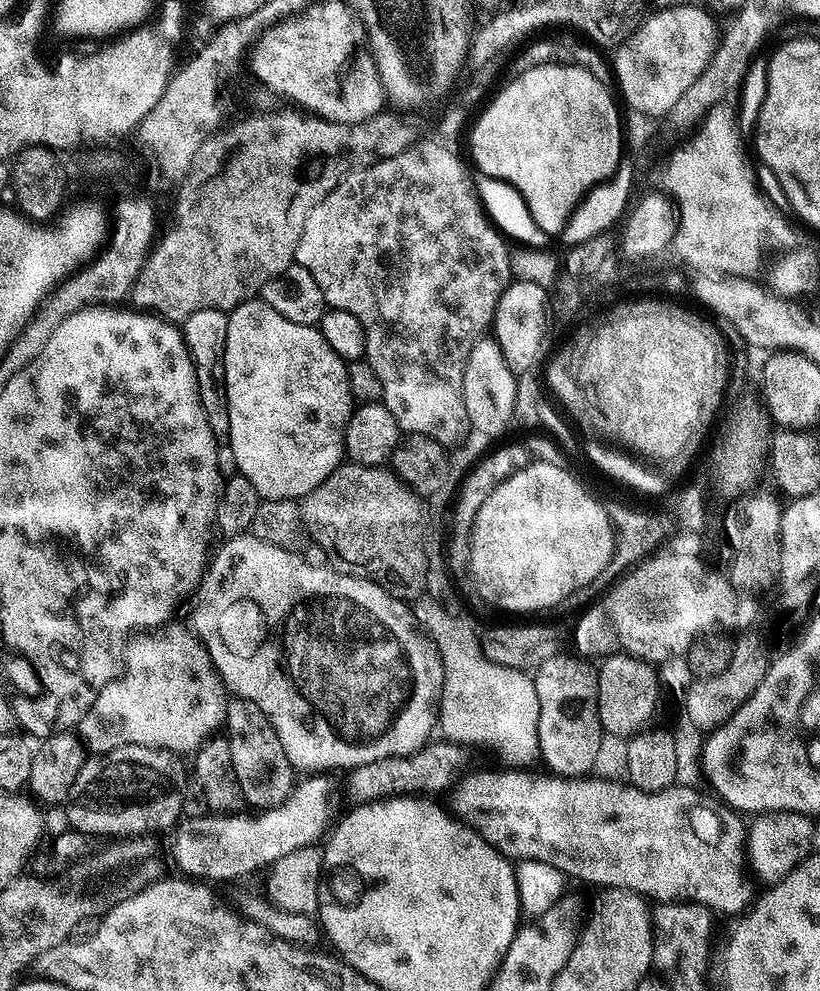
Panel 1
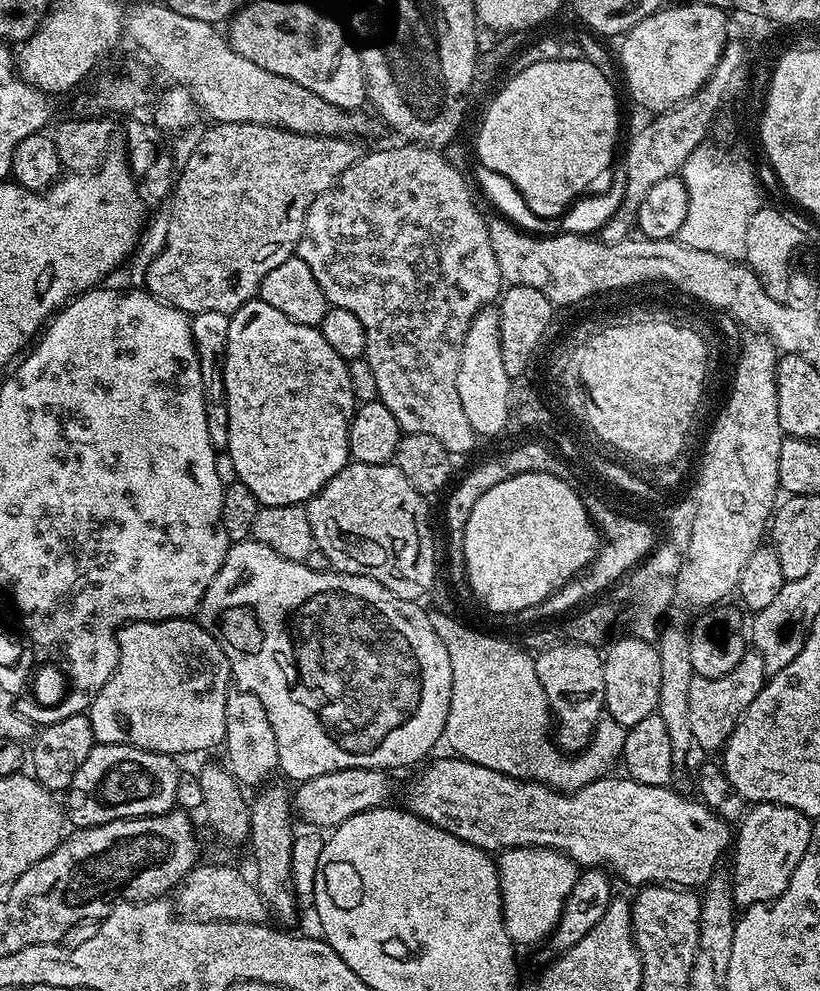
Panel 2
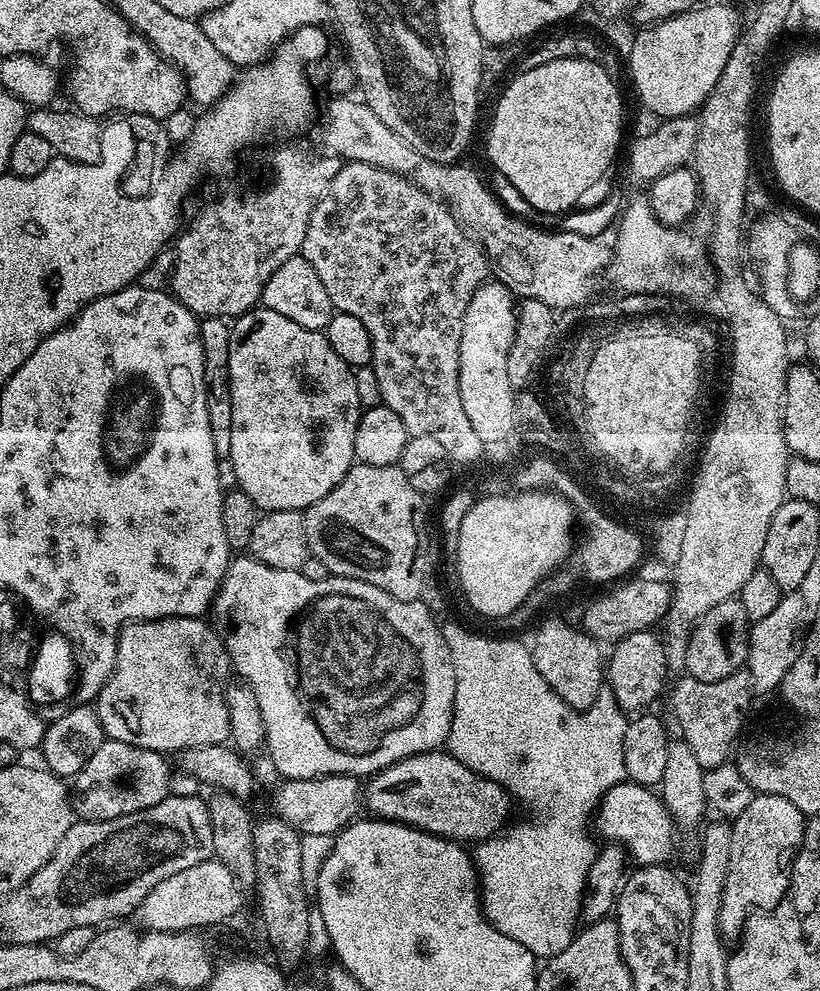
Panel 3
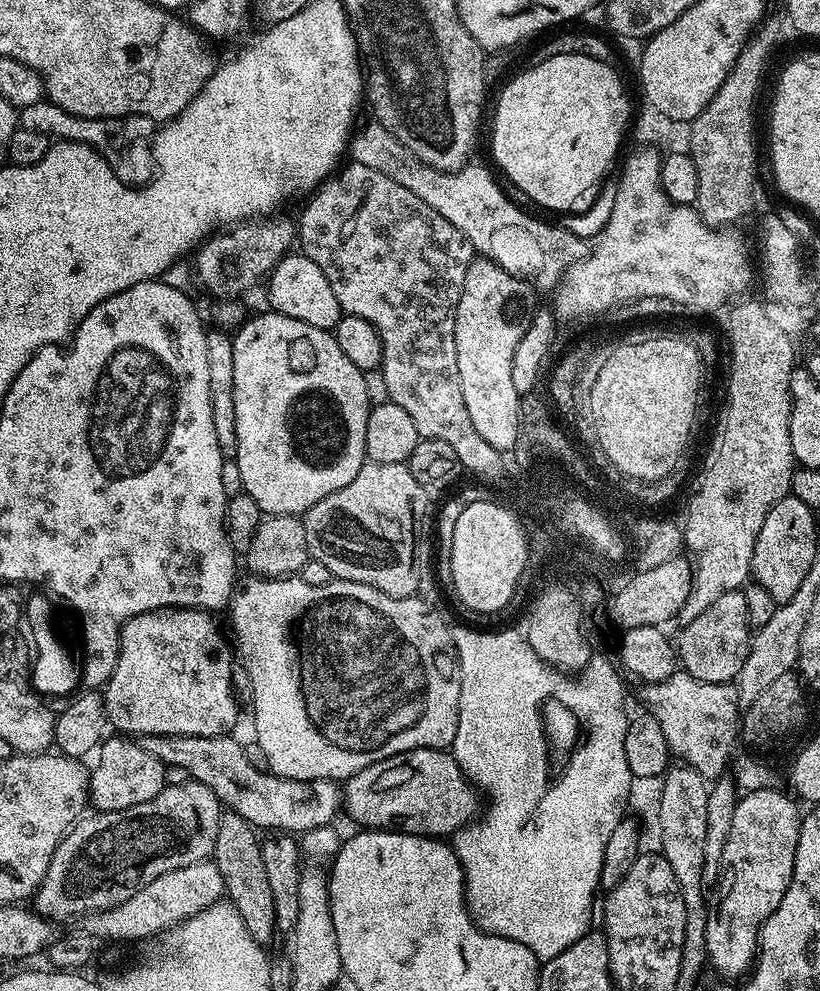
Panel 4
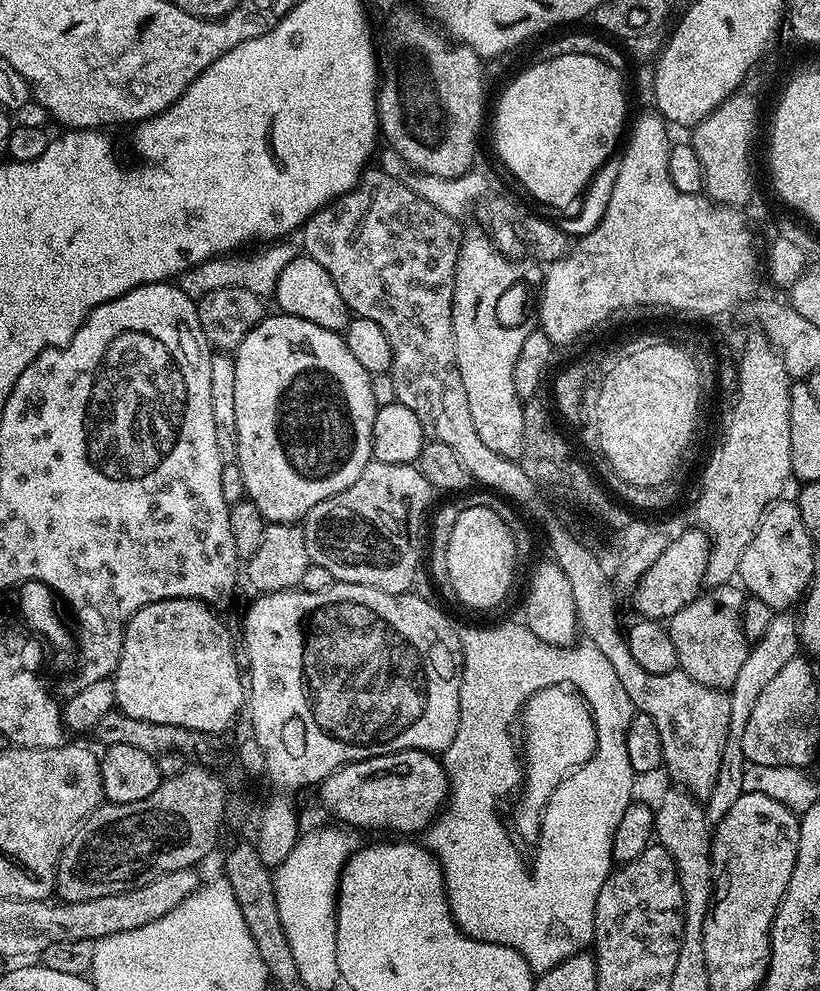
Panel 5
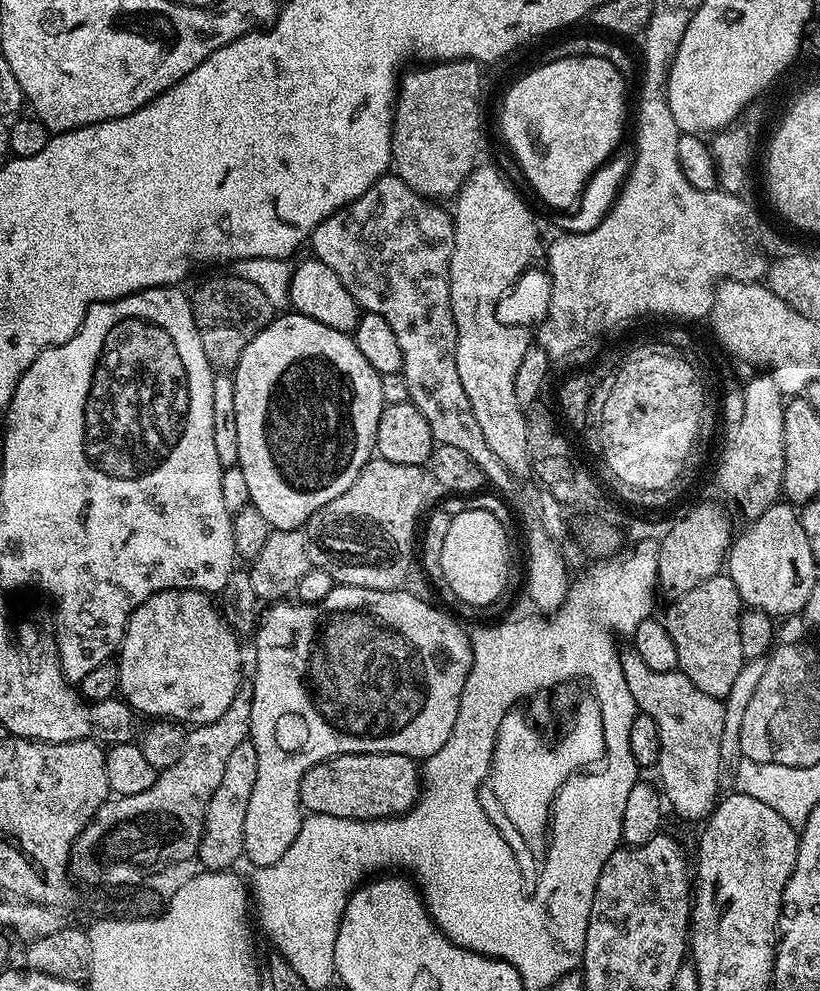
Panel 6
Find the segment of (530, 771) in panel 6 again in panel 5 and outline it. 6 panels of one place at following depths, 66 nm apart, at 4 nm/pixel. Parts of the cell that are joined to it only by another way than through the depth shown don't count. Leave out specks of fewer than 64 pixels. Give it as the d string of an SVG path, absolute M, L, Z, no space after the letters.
M548 688L548 692L540 692L540 696L532 700L532 728L528 728L528 736L522 741L522 791L511 824L521 841L524 839L529 846L539 841L541 818L556 788L571 771L591 758L595 746L597 735L591 710L579 692L568 696L568 692L560 692L560 688Z

